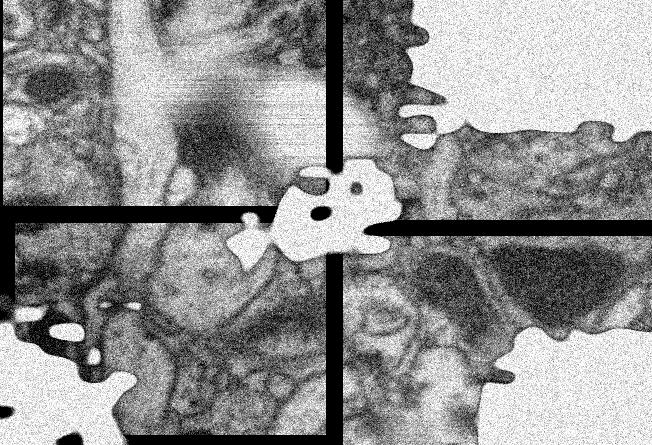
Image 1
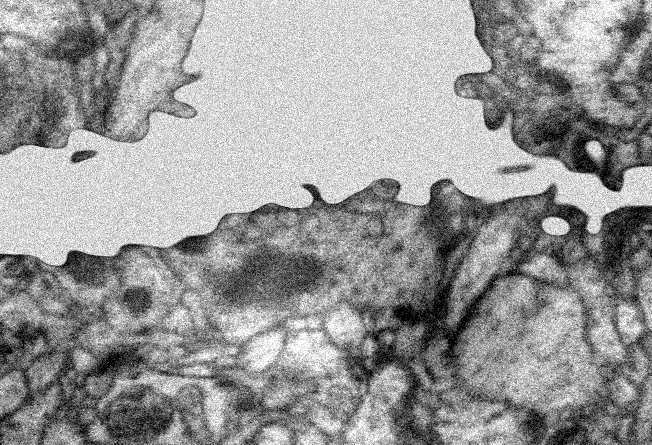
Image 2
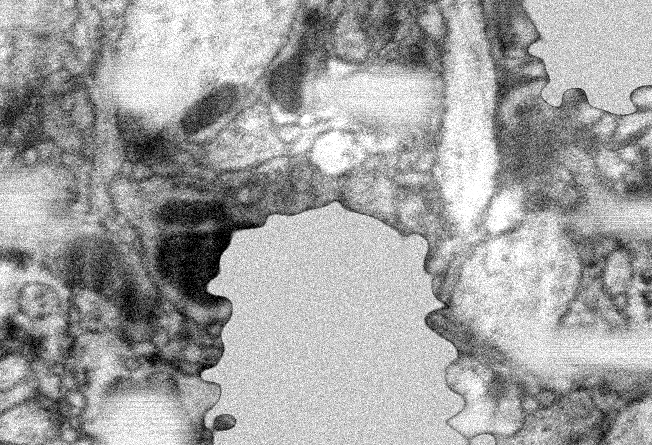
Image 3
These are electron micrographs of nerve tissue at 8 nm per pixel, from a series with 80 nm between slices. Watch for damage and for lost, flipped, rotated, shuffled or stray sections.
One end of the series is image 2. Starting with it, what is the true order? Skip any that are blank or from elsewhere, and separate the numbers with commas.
2, 3, 1

